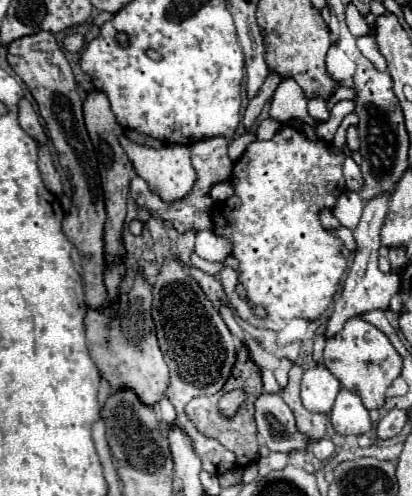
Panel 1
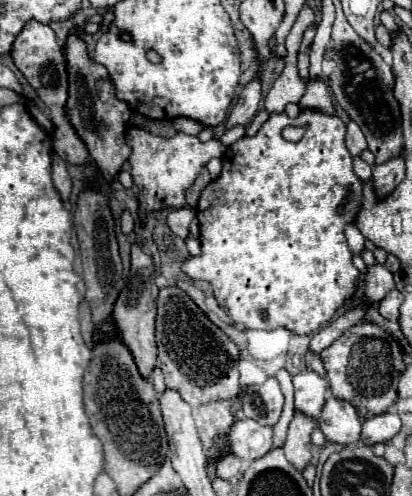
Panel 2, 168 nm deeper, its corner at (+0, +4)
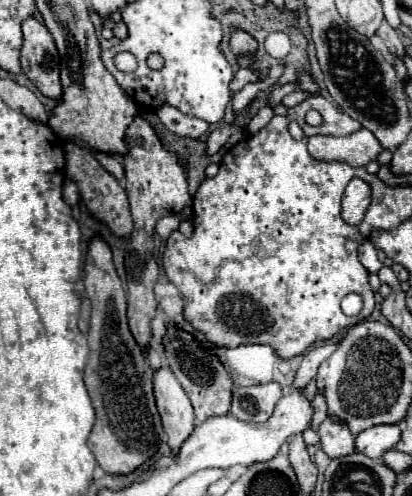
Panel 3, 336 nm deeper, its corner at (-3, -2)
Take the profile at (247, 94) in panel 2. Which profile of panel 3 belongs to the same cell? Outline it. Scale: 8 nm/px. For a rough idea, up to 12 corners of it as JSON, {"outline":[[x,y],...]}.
{"outline":[[231,124],[215,128],[207,136],[207,156],[227,142],[233,132]]}

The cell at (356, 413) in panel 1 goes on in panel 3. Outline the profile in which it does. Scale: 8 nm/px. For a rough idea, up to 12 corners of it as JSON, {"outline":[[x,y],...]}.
{"outline":[[337,418],[317,430],[329,458],[355,452],[355,438]]}

